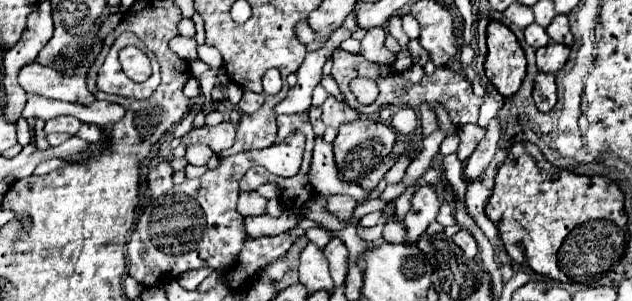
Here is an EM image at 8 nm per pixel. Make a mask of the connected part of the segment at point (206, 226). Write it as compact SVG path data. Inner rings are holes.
M292 133L278 145L266 147L266 149L250 149L232 157L226 157L218 169L206 171L198 179L186 179L182 185L174 185L170 191L154 199L142 213L142 217L136 223L136 229L128 243L128 259L130 259L130 277L134 277L142 285L164 285L166 281L176 279L180 273L188 269L198 267L210 267L220 273L230 271L238 263L238 253L244 245L244 217L236 211L238 201L238 181L242 175L254 166L263 166L269 172L281 177L294 177L294 173L300 171L302 165L302 153L304 153L304 141L306 137L302 133Z

